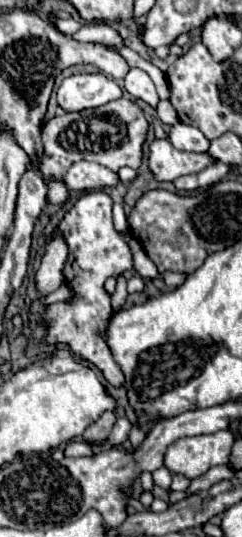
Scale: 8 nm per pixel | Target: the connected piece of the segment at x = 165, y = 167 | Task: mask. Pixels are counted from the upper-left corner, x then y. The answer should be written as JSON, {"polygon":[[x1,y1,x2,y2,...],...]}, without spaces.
{"polygon":[[155,138,149,146,149,170,157,182,173,182,181,176,197,174,211,162,213,158,207,152,181,152,167,138]]}

